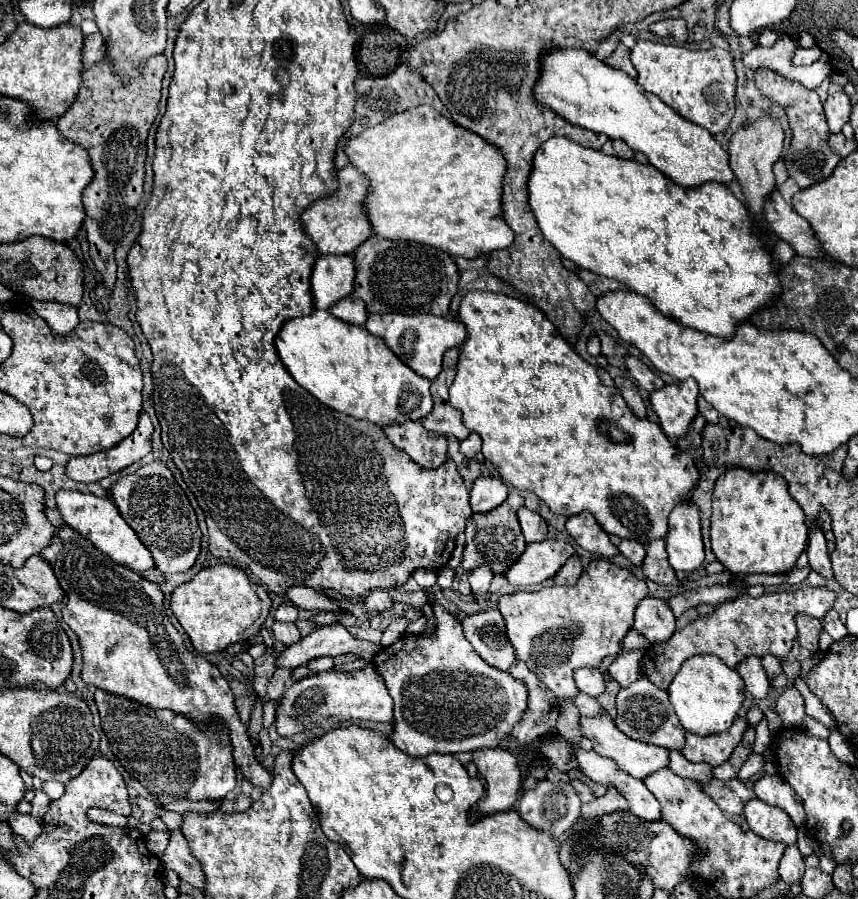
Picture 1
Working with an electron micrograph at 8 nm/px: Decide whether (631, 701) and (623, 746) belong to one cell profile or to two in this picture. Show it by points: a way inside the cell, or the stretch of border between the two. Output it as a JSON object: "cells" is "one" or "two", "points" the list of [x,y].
{"cells":"two","points":[[614,721],[616,727],[624,735],[636,741],[651,743],[652,745],[669,750]]}

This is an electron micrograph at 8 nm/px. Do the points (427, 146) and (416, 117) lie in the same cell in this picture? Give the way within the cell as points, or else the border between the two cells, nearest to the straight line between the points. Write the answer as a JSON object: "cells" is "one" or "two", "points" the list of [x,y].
{"cells":"one","points":[[413,136]]}

